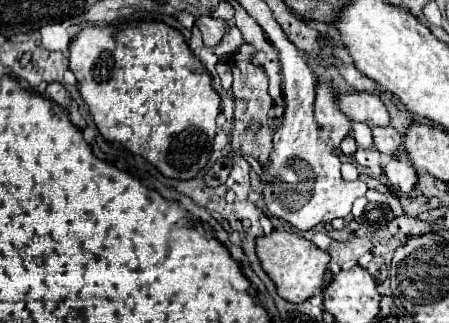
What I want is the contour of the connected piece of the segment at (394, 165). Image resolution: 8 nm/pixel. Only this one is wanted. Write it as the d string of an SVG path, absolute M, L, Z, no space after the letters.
M390 159L390 163L384 167L384 175L388 177L390 187L400 193L412 193L418 179L414 167L404 159Z

